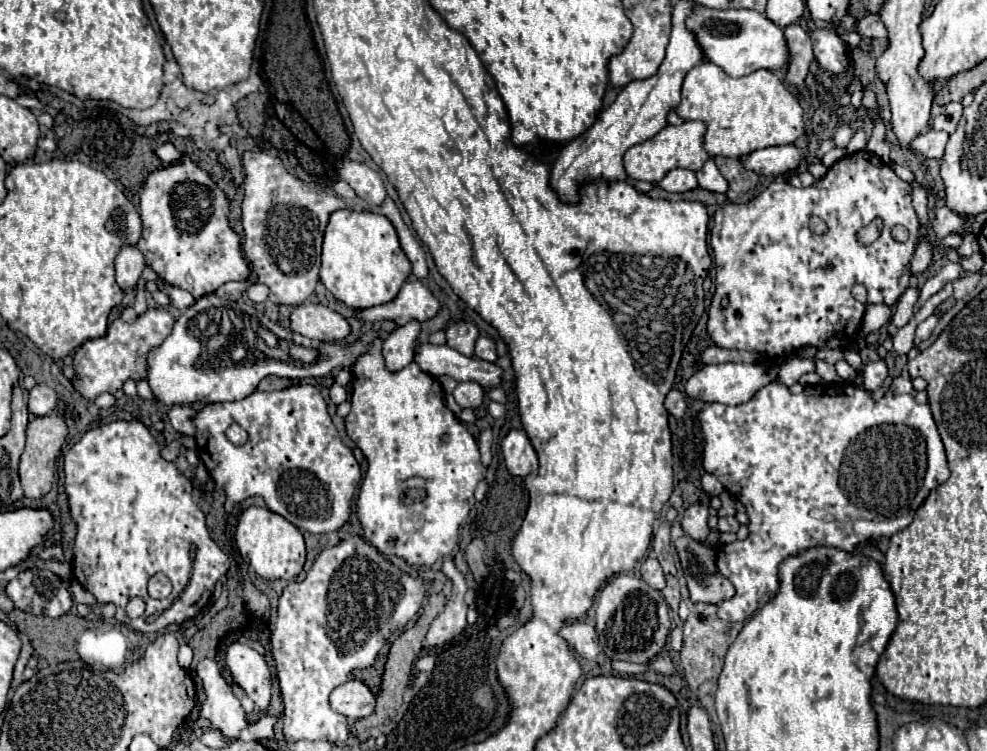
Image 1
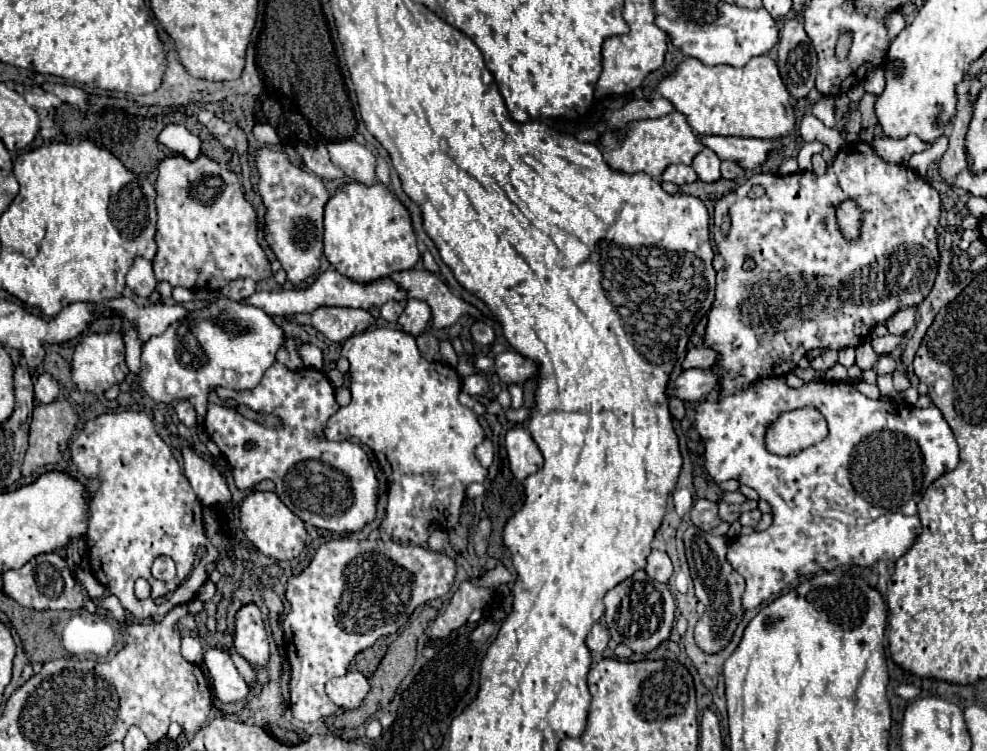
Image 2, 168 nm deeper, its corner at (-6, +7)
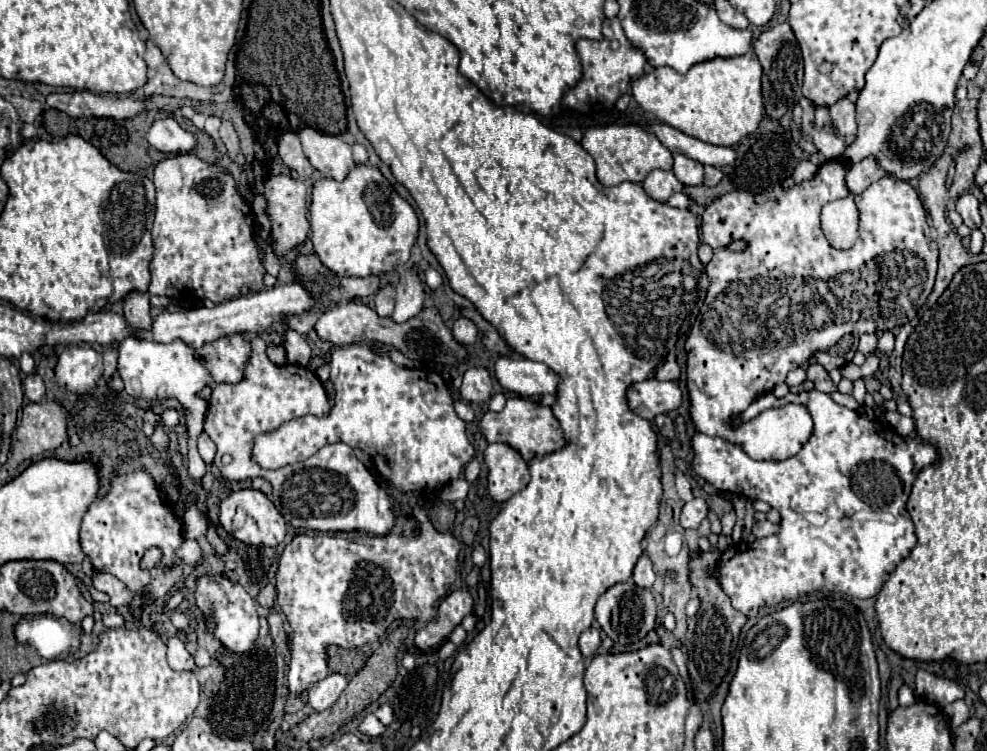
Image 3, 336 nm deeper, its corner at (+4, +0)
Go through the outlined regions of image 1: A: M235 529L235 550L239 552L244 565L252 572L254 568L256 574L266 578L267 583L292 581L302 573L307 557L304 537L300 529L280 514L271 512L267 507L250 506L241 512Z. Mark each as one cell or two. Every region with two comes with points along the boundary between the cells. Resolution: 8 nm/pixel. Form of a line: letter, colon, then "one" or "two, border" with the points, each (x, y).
A: one

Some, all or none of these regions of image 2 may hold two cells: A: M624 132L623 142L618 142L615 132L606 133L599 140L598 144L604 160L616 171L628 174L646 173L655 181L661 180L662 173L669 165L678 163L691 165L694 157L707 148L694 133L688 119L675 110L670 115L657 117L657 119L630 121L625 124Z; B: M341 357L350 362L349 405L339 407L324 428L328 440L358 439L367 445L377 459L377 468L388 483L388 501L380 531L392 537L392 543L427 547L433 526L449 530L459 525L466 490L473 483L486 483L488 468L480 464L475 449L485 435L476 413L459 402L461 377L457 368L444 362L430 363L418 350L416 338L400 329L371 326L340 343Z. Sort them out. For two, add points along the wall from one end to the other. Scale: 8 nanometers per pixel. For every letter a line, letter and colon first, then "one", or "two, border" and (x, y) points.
A: one
B: one

